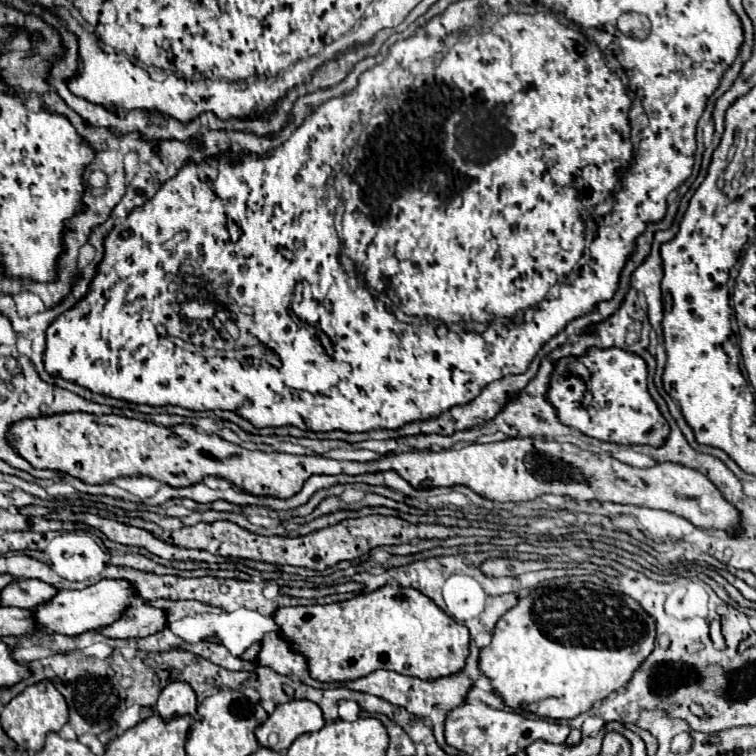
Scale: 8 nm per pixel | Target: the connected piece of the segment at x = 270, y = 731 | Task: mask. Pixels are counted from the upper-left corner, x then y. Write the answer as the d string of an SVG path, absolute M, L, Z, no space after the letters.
M294 699L276 707L276 711L256 727L256 739L262 747L286 751L296 737L324 727L322 711L308 699Z

